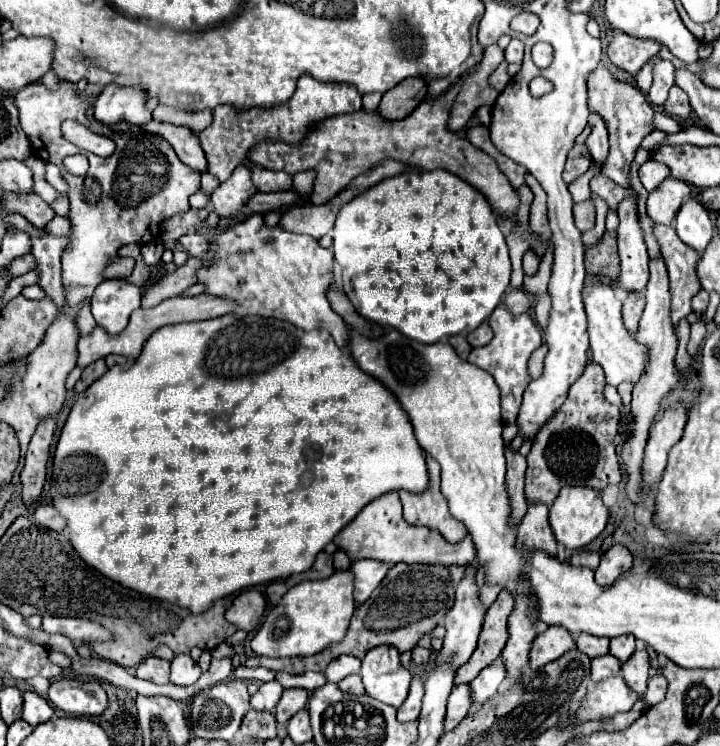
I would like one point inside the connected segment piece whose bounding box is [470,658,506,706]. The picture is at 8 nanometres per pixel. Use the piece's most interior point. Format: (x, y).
(485, 686)

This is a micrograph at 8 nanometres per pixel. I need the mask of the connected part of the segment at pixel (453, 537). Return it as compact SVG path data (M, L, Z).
M426 458L430 472L430 486L422 494L410 494L400 490L400 500L404 506L404 520L412 526L426 526L438 530L444 540L460 542L468 536L468 530L460 520L456 520L448 510L448 500L440 492L440 466L436 460Z

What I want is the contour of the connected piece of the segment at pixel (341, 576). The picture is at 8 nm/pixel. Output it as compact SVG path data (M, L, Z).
M338 570L330 578L316 582L302 582L290 588L278 606L274 606L264 626L256 632L250 646L256 654L288 658L288 656L312 656L324 650L328 644L344 638L350 618L354 614L354 576L350 570Z

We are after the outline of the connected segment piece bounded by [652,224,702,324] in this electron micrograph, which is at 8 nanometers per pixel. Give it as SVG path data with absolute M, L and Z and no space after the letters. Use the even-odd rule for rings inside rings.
M654 224L652 232L660 244L660 252L670 274L670 294L672 294L670 316L672 322L676 324L680 318L692 312L690 300L692 296L696 296L696 292L702 290L696 276L696 262L700 254L688 244L684 244L672 226Z

